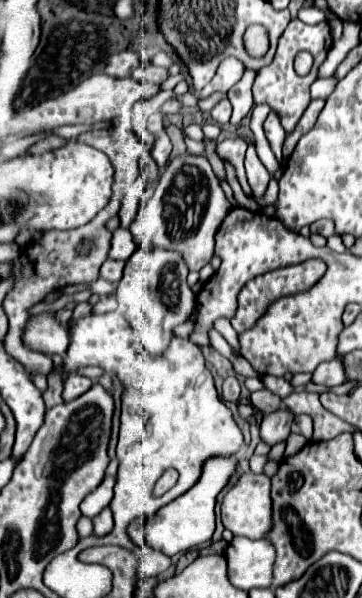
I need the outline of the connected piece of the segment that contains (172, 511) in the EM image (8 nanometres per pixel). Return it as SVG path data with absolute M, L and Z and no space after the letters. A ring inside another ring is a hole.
M236 456L208 458L202 466L202 474L200 474L198 482L188 492L184 492L182 496L178 496L176 500L172 500L170 504L160 508L156 512L156 516L152 516L150 520L136 520L130 526L128 534L132 536L132 540L136 544L150 544L150 548L158 548L166 556L174 556L178 552L190 550L192 546L198 546L198 544L210 540L214 534L214 528L216 528L216 524L214 524L216 496L224 490L228 480L234 476L236 468L238 468ZM136 528L140 528L140 532L136 532Z

